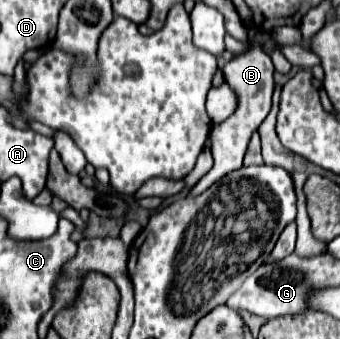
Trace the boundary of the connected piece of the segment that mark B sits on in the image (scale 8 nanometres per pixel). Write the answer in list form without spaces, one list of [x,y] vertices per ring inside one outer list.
[[[259,33],[255,35],[253,39],[253,49],[245,55],[239,55],[235,57],[231,63],[225,65],[223,69],[223,75],[225,75],[225,81],[235,89],[237,97],[239,97],[239,105],[237,105],[237,111],[223,123],[215,125],[213,131],[211,131],[211,151],[213,151],[213,159],[215,159],[215,165],[213,169],[191,189],[189,197],[195,197],[195,195],[201,195],[203,189],[209,189],[213,183],[217,183],[221,177],[225,177],[227,173],[231,171],[237,171],[243,167],[243,157],[247,153],[247,147],[249,147],[249,141],[251,141],[251,135],[259,129],[259,125],[265,121],[269,109],[271,109],[271,95],[273,95],[273,76],[275,68],[271,57],[267,53],[263,53],[261,49],[261,43],[263,39],[267,39],[267,33]]]

